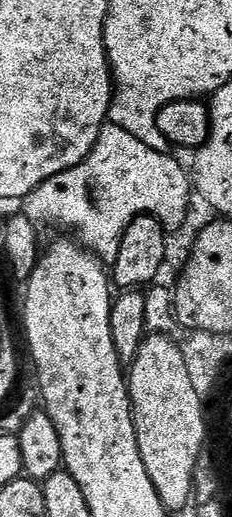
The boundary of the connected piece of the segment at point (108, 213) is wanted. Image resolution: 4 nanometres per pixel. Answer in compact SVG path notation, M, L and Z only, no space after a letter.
M106 123L88 157L31 191L24 198L23 213L38 227L54 225L57 229L70 229L77 233L76 240L80 244L97 254L102 261L112 263L117 260L121 250L122 235L128 231L136 217L156 217L166 227L183 224L189 217L189 189L191 193L190 174L186 166L184 169L173 155L151 151L151 147L147 147L147 143L139 143L131 131L123 131L123 127Z

